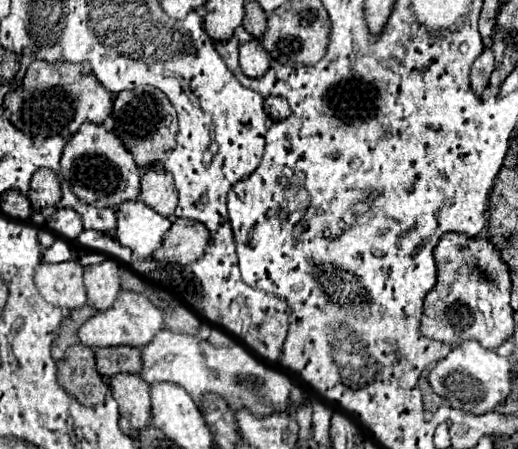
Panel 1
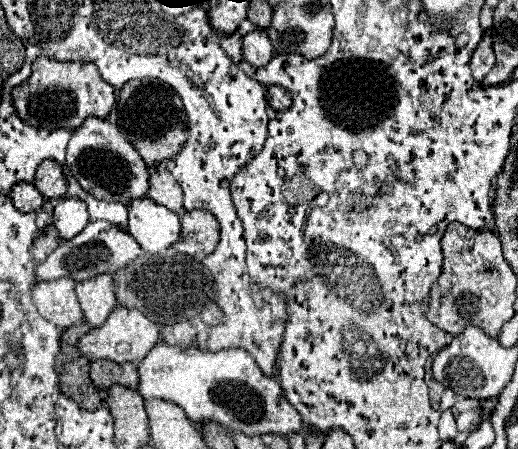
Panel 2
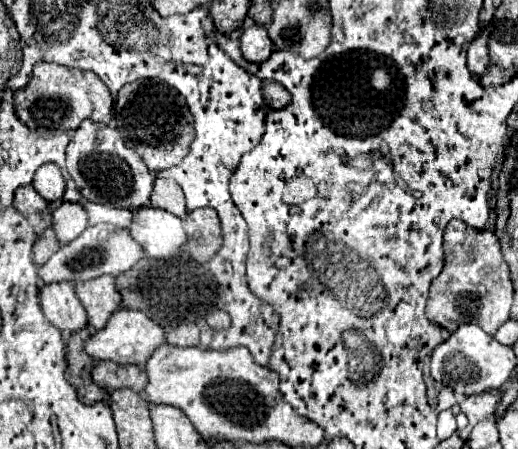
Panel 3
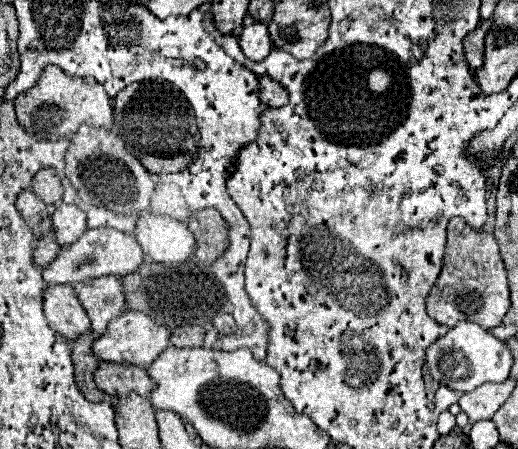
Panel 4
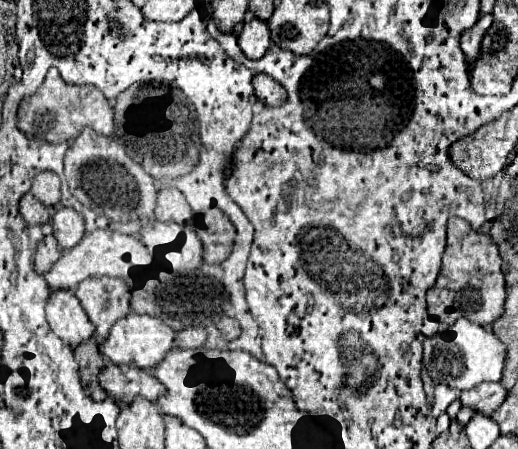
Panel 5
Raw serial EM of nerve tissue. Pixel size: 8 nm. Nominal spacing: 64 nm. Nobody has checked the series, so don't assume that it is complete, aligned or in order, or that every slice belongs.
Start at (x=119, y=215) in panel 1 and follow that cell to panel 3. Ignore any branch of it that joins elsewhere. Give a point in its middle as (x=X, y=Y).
(x=162, y=235)

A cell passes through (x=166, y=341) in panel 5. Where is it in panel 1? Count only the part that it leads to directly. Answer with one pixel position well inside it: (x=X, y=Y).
(x=133, y=321)

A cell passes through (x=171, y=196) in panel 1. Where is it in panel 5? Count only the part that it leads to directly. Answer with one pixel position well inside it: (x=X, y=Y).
(x=171, y=206)

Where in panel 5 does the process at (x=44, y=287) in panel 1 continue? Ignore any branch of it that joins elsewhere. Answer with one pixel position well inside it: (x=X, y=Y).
(x=67, y=319)

